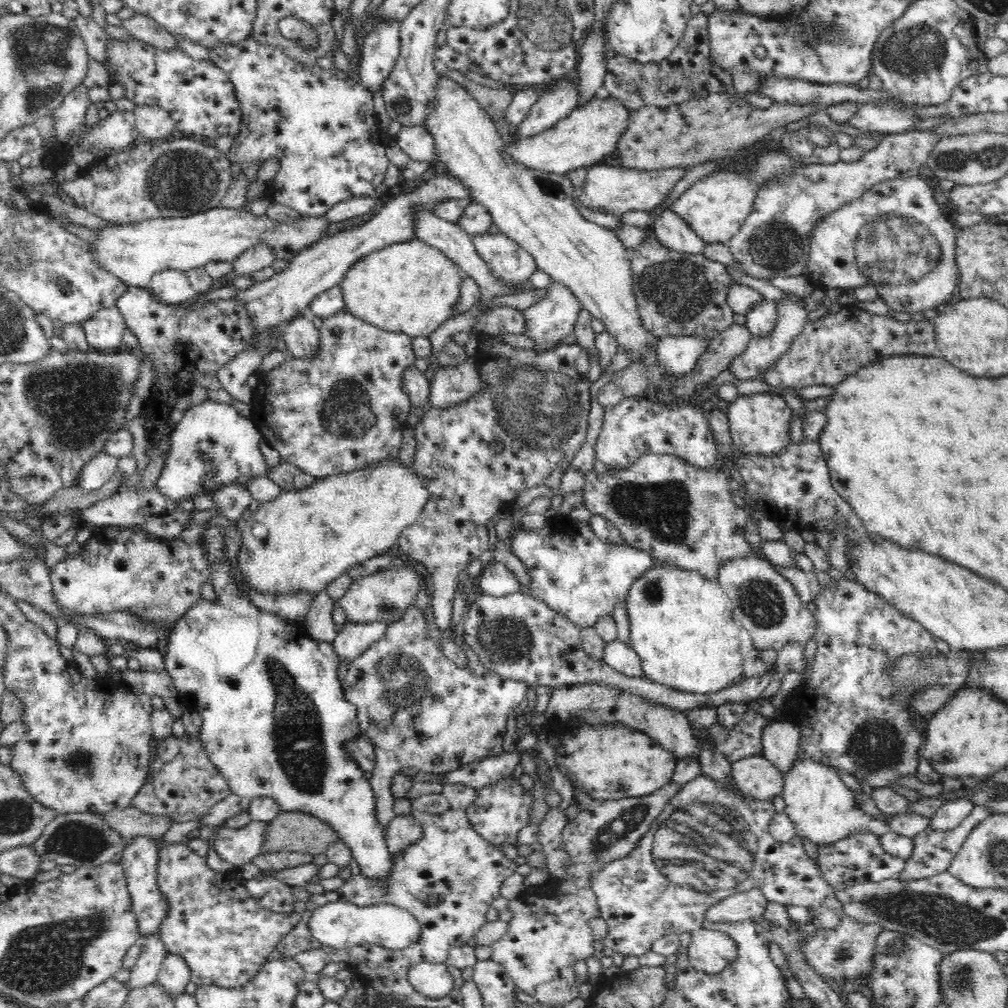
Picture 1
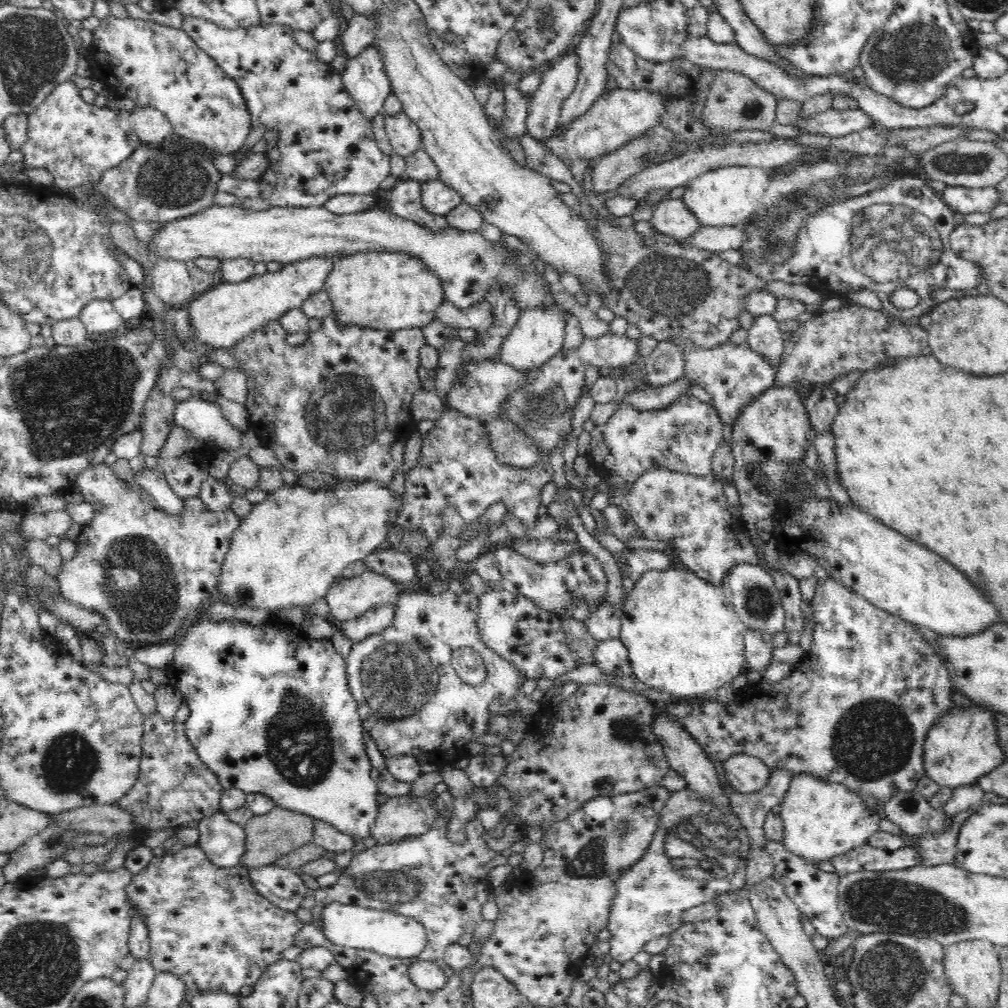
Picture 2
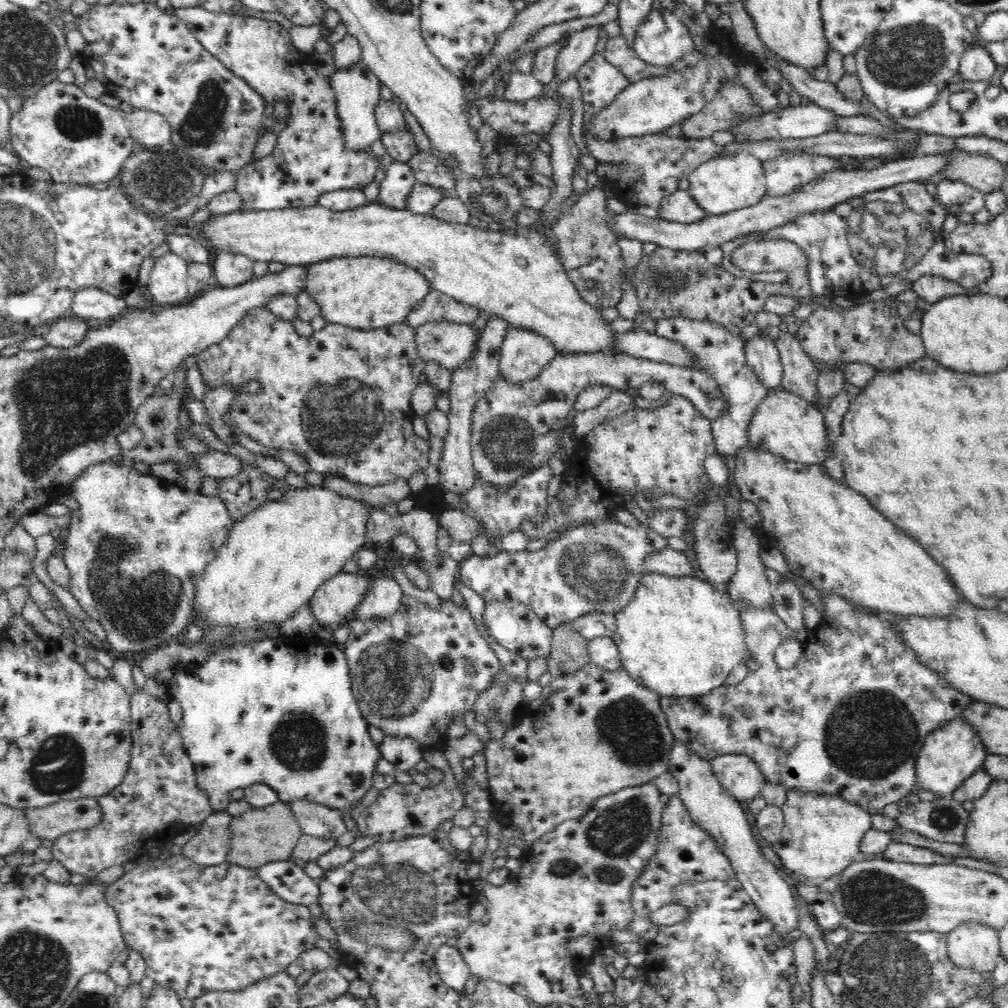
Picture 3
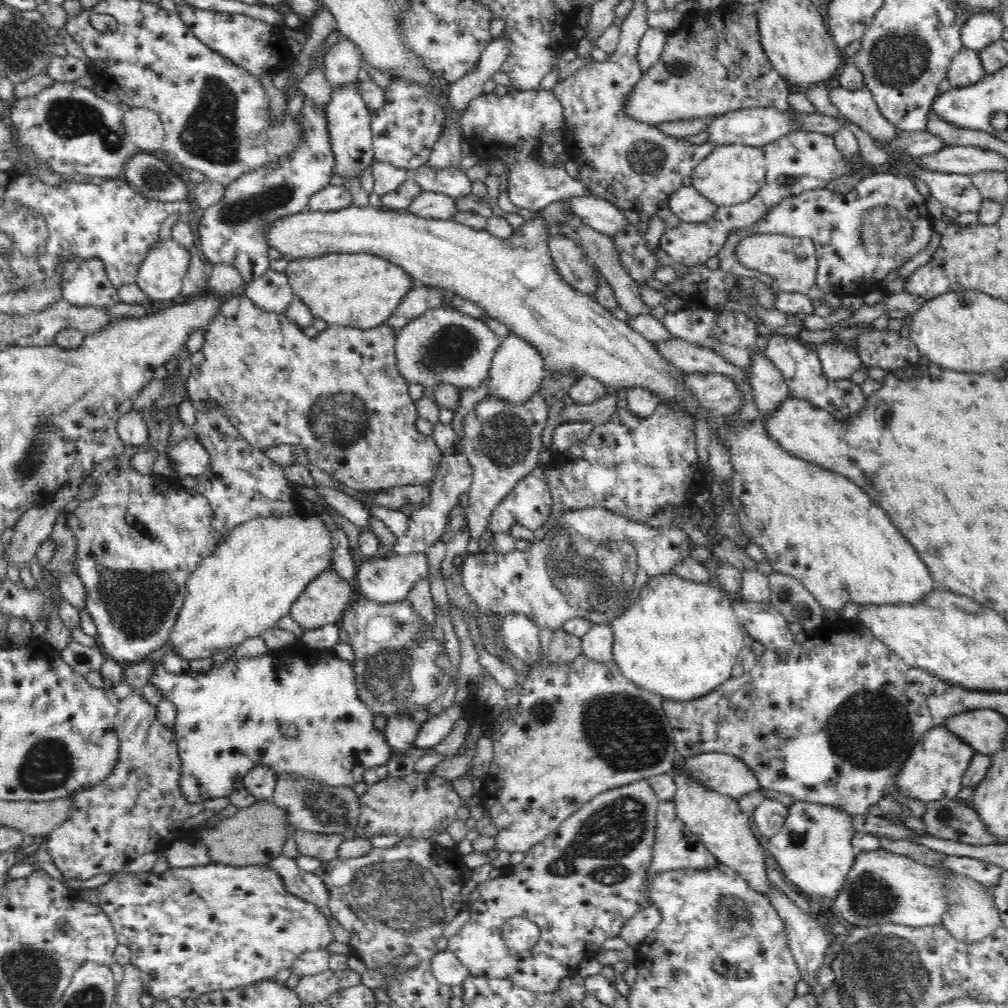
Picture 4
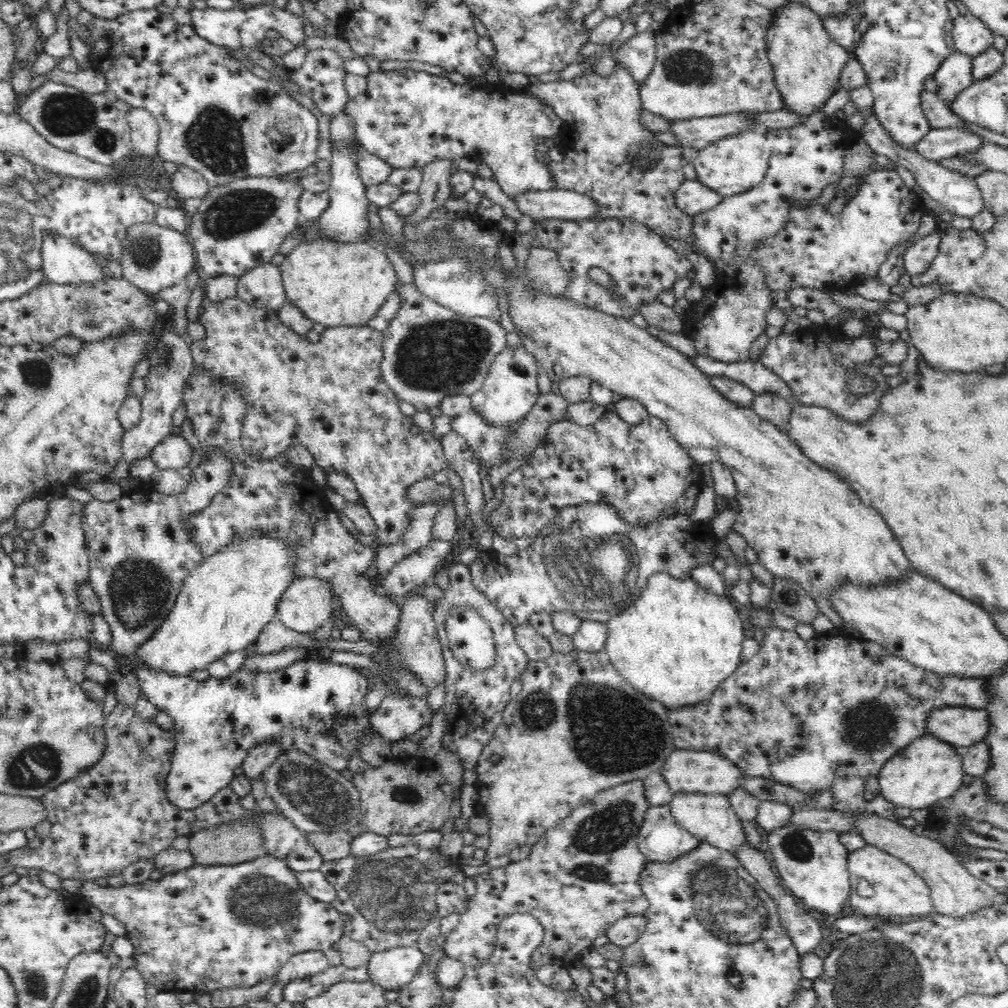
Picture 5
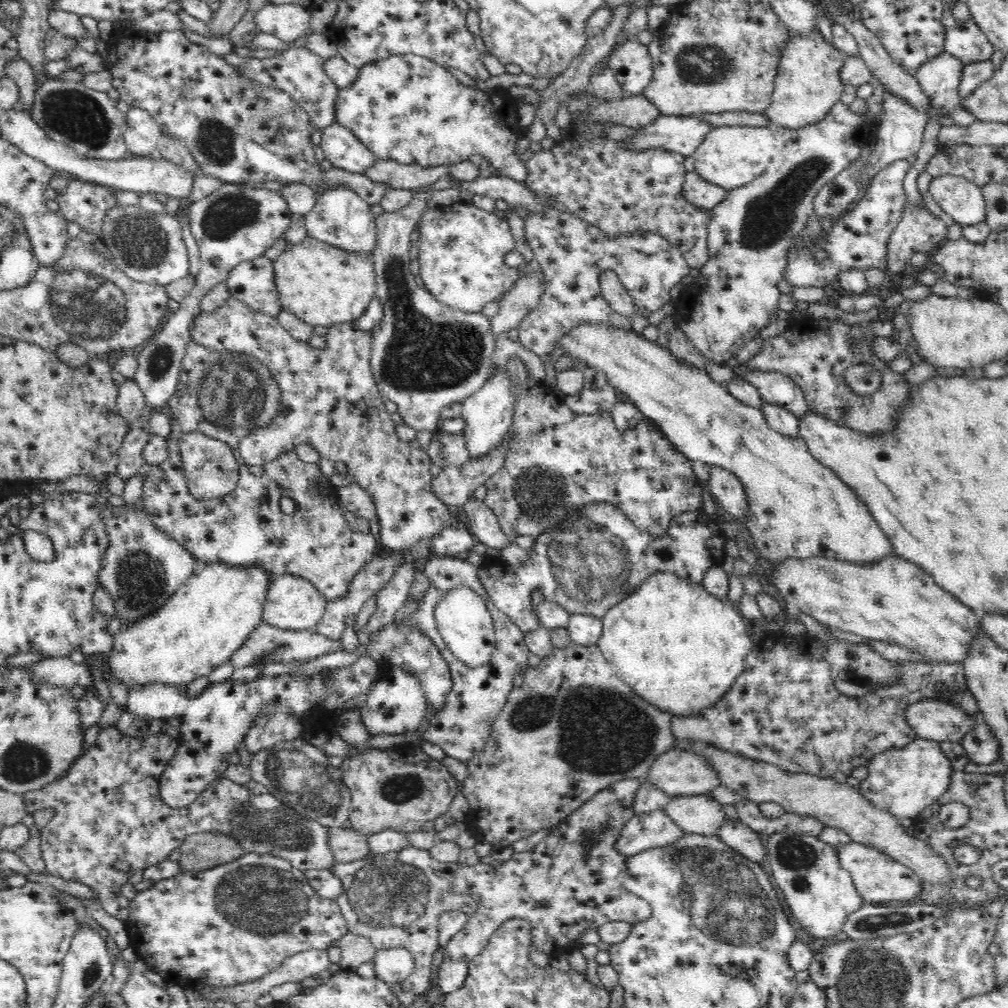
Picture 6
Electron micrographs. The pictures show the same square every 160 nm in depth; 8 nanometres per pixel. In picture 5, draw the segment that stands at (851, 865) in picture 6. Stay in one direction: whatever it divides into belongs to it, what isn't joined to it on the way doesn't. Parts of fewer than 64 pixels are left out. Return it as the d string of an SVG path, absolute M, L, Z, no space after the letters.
M864 845L847 854L847 869L853 892L848 914L921 918L933 911L930 887L904 861L874 845Z

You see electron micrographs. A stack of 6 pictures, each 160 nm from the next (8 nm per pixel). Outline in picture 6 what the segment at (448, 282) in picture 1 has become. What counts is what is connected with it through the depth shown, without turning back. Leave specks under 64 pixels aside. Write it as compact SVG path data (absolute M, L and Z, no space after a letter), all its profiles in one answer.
M306 236L302 242L287 247L273 260L274 285L278 291L282 311L293 314L298 320L310 326L325 326L350 323L363 314L369 300L374 297L373 257L351 255L349 252Z

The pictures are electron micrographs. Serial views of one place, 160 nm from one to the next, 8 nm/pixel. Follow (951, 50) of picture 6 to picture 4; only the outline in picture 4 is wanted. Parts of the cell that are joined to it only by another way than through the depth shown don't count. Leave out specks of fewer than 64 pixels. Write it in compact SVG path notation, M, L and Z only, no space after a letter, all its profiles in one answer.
M982 12L970 16L962 30L960 30L960 39L963 48L980 52L991 46L994 42L1001 39L1005 26L998 17Z

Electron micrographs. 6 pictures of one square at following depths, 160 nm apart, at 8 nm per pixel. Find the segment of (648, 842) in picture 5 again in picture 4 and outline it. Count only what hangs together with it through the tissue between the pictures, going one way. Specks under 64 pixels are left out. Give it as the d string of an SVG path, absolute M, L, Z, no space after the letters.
M659 801L656 809L655 837L653 842L653 857L648 870L648 877L652 873L679 868L710 868L715 865L717 858L705 847L705 844L689 829L675 813L673 801Z

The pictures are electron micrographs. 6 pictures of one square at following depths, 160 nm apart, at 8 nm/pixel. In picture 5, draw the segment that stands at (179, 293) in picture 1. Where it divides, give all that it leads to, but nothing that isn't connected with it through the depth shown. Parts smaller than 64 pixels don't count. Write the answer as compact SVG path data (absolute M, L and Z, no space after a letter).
M154 221L134 223L125 232L121 240L122 274L129 282L143 292L160 294L162 290L179 284L190 272L196 270L193 246L184 232L159 225Z

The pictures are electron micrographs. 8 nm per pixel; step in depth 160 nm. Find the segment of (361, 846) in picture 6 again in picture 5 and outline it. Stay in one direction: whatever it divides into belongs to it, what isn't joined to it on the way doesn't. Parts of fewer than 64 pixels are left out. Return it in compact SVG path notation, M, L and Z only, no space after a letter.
M345 830L310 832L308 837L314 843L314 847L322 853L326 862L352 856L352 840L355 837Z

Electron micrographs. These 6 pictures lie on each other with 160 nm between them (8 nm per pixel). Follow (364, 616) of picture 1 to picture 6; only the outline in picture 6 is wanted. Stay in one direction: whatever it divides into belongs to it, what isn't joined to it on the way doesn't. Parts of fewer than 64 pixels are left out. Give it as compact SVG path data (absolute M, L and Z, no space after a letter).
M285 574L272 578L262 601L262 623L283 630L313 630L322 620L326 601L316 587L301 576Z

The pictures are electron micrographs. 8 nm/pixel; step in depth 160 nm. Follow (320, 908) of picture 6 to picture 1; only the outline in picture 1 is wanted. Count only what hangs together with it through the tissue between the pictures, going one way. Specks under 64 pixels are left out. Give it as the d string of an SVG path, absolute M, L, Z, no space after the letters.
M164 843L159 849L157 866L157 887L167 902L166 916L159 924L159 939L167 953L185 960L190 968L190 981L197 987L216 986L219 988L246 987L268 963L270 954L278 951L278 944L284 936L298 926L302 914L294 912L290 916L272 912L262 907L246 888L244 879L237 877L237 869L232 872L216 872L208 866L206 854L195 853L183 843Z

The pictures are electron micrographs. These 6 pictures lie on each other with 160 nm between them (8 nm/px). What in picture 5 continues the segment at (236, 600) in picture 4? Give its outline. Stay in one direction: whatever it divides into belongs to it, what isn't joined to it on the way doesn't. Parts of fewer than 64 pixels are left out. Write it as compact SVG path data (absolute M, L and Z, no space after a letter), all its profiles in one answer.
M264 536L234 542L229 548L206 557L194 571L184 579L174 606L160 628L154 630L138 648L134 649L134 660L140 667L165 672L176 676L190 676L194 670L204 670L208 664L224 658L228 652L238 652L248 648L266 624L275 619L278 601L290 581L294 579L294 556L285 544Z

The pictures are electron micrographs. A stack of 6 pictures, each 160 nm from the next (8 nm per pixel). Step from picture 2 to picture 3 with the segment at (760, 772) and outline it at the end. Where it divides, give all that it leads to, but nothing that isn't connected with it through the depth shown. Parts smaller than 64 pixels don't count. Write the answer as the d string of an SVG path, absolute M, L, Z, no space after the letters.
M720 755L711 758L712 775L723 790L738 800L752 800L766 784L758 766L746 755Z

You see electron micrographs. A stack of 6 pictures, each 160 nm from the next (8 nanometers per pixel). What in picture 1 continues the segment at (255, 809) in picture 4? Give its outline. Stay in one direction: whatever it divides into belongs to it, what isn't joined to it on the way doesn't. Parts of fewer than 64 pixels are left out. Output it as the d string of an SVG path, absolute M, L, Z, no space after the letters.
M280 811L265 826L260 855L284 851L322 854L336 839L336 832L323 820L300 811Z

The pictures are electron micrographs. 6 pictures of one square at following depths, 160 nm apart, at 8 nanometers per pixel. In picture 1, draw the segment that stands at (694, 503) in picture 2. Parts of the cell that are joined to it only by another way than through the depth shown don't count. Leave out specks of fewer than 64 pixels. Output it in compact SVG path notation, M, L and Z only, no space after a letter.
M645 455L626 470L615 469L613 474L588 472L586 485L583 489L585 493L584 506L590 513L598 514L608 518L626 537L626 544L634 548L640 548L648 552L655 560L660 563L677 567L683 570L696 571L706 580L713 580L715 583L718 578L718 571L721 567L735 559L747 557L758 557L770 563L780 576L786 578L800 597L802 604L810 604L821 589L818 583L816 571L804 572L792 566L776 566L772 564L771 556L764 555L763 548L754 550L752 544L746 540L745 526L748 522L746 511L738 507L733 502L729 476L715 468L696 468L674 455Z

